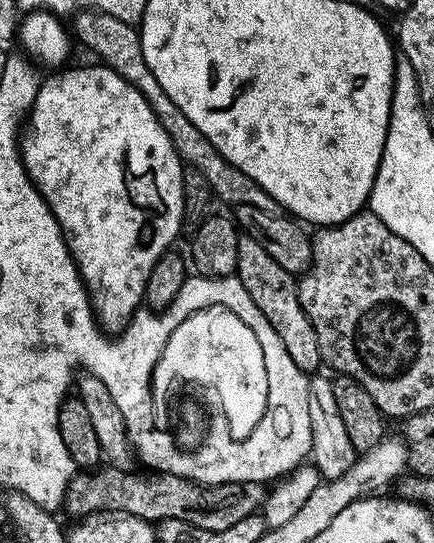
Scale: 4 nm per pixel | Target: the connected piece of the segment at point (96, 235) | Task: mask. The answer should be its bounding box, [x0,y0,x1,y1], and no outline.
[18,65,185,333]

